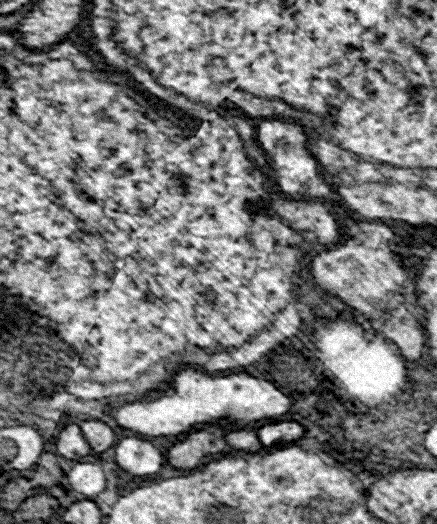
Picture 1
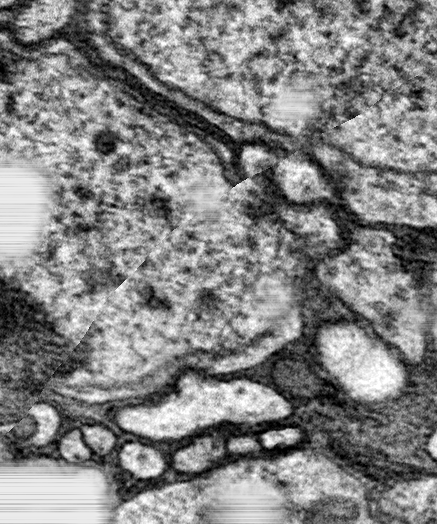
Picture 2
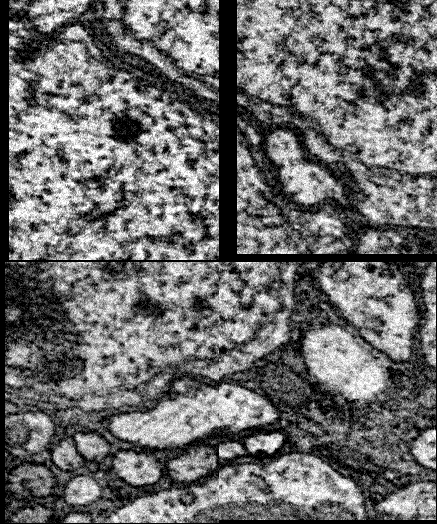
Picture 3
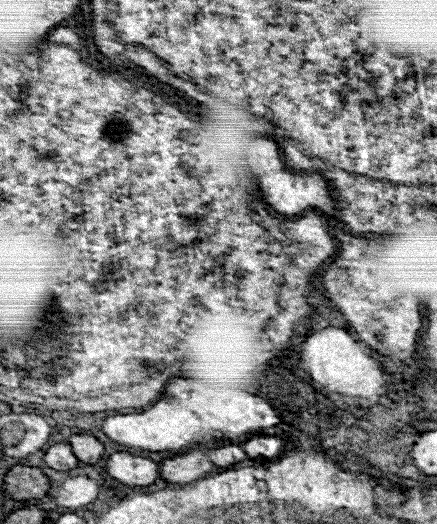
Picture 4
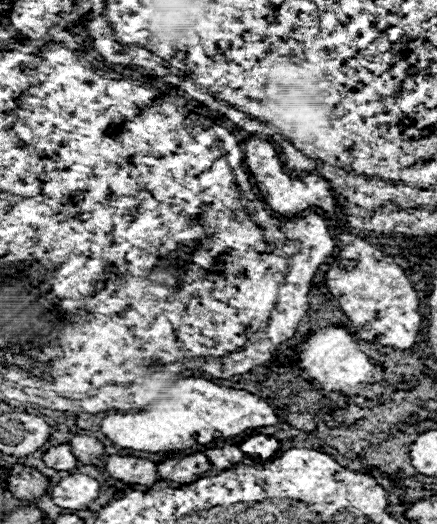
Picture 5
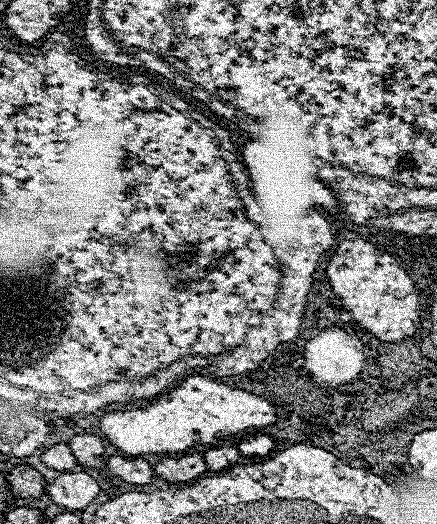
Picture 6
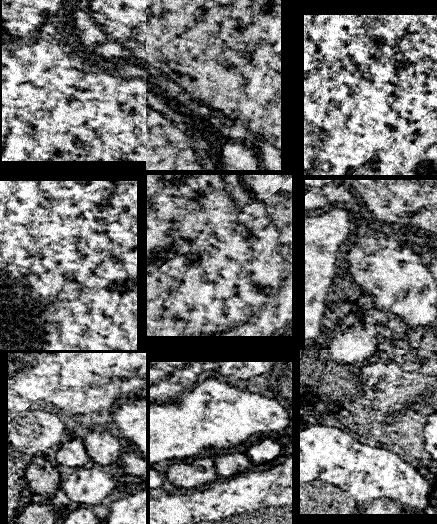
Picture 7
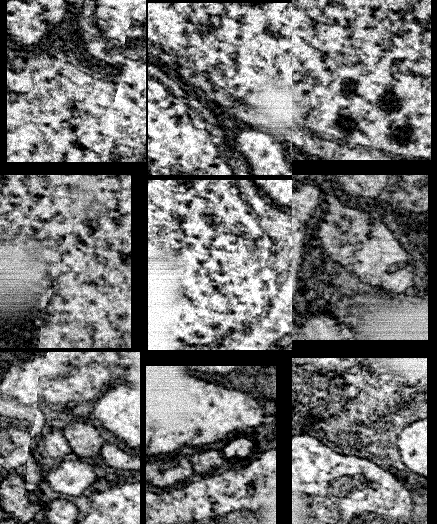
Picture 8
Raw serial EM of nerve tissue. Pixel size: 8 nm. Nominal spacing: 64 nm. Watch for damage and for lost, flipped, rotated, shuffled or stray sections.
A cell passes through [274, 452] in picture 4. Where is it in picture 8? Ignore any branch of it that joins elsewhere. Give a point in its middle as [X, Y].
[239, 449]

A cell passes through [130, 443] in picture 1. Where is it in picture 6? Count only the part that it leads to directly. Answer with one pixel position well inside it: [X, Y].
[141, 472]

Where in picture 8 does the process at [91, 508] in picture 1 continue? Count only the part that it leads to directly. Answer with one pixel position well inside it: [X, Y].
[64, 514]

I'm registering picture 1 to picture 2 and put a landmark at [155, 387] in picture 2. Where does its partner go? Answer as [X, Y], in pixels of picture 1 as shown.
[152, 382]

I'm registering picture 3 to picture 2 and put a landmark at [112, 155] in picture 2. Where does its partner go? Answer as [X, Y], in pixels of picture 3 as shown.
[132, 143]

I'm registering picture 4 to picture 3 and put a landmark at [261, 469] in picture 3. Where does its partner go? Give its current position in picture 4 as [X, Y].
[263, 473]

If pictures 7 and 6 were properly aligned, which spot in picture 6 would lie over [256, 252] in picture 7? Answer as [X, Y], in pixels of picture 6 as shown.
[248, 273]

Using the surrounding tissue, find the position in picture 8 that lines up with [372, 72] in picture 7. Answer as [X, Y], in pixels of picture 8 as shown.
[366, 23]

